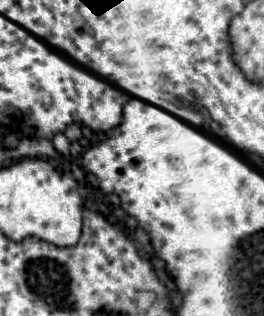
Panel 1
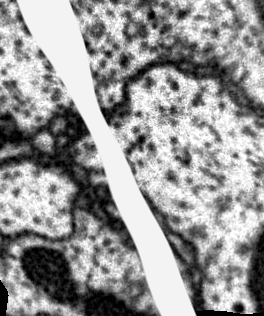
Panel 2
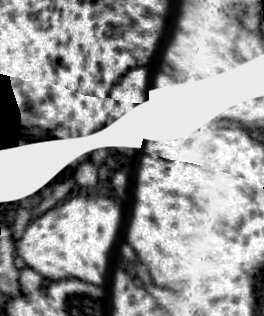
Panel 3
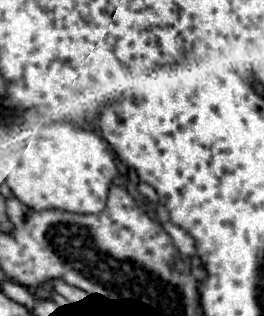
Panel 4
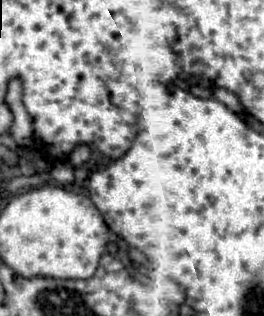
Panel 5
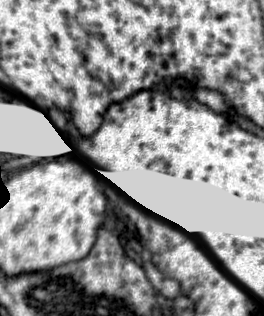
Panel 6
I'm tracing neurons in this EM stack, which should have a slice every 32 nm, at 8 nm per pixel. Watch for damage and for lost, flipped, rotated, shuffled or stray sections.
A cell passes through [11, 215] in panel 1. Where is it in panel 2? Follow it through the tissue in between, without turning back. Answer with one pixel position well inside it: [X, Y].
[19, 198]

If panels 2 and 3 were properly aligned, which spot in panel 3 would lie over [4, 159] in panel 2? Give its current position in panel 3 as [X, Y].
[51, 206]

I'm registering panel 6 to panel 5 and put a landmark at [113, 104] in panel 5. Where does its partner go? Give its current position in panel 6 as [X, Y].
[87, 70]

